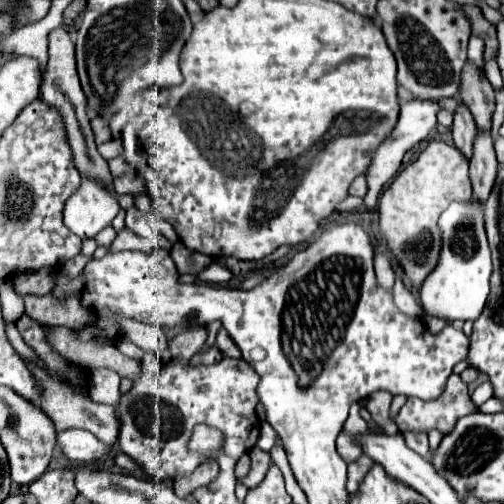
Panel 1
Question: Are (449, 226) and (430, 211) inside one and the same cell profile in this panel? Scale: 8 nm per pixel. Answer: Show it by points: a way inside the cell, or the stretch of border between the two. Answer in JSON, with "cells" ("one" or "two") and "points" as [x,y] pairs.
{"cells":"two","points":[[417,291],[438,263],[441,236],[437,223],[442,212],[445,212],[446,208],[454,200],[468,201],[471,200],[473,195]]}

